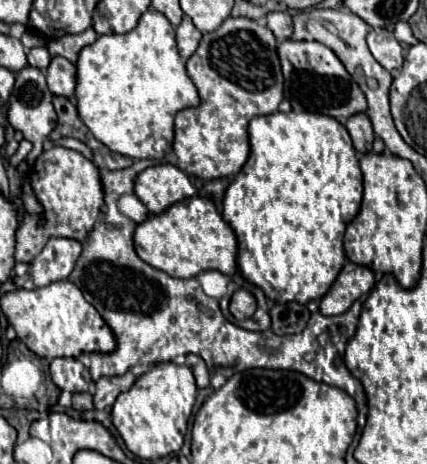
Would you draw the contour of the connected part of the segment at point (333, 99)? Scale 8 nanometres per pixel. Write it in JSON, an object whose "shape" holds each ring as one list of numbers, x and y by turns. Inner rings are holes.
{"shape":[[282,41,278,43,278,59,282,65,284,75,284,97,290,101,296,99,302,103,302,107,310,113,322,113,328,117,338,119,340,123,350,117,350,113,366,111,366,97,356,85,356,81,350,77,350,73,344,69,342,61,334,55,332,49,318,41]]}

